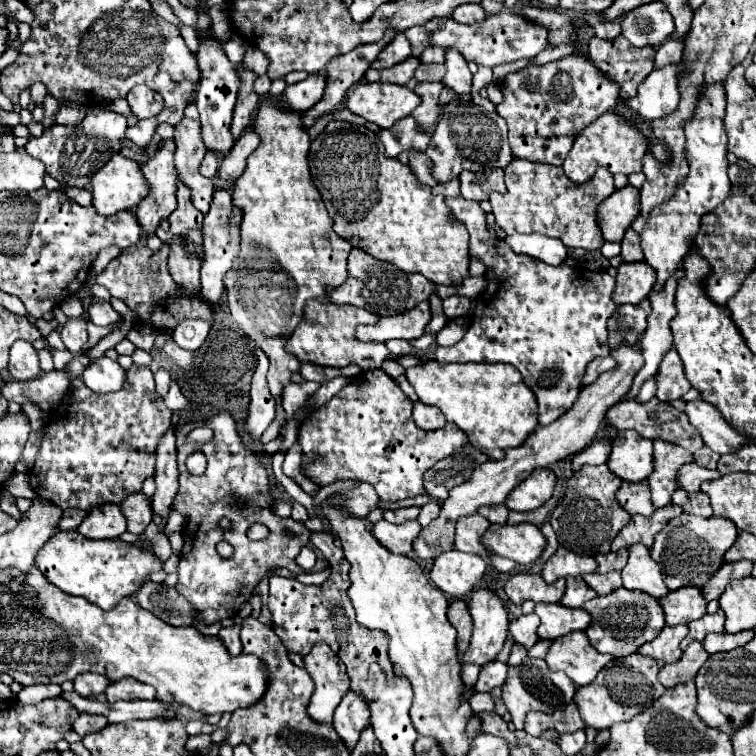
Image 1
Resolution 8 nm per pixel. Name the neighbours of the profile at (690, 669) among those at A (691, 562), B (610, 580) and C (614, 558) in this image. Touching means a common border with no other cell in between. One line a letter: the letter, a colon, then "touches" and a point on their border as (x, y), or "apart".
A: apart
B: apart
C: apart

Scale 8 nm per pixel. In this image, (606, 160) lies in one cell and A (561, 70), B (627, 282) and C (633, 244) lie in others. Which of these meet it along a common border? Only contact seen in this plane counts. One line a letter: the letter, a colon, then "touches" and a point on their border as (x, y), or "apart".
A: touches (580, 131)
B: apart
C: apart

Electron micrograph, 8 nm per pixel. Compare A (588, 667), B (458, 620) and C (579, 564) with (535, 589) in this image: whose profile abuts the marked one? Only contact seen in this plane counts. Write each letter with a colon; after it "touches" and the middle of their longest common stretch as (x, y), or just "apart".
A: apart
B: apart
C: touches (550, 583)

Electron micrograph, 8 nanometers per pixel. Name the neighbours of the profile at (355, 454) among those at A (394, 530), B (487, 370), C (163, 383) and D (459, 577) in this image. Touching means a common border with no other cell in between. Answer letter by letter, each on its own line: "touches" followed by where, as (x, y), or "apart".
A: apart
B: touches (461, 429)
C: apart
D: apart

